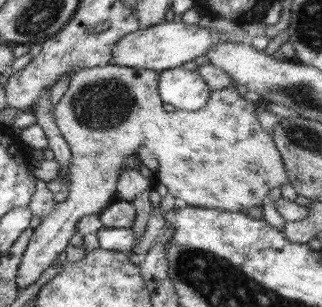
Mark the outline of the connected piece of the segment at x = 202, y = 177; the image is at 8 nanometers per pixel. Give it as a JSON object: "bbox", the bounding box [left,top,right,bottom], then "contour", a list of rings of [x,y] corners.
{"bbox":[16,64,289,288],"contour":[[[106,64],[105,66],[96,66],[91,68],[84,68],[73,73],[70,78],[68,90],[64,93],[64,96],[58,103],[56,103],[56,109],[54,112],[56,125],[59,127],[62,137],[68,142],[71,149],[71,160],[68,170],[69,179],[69,196],[64,202],[60,202],[56,209],[49,212],[46,217],[41,218],[40,224],[32,232],[28,245],[24,250],[21,262],[17,269],[16,283],[20,288],[26,288],[33,283],[36,283],[42,272],[46,271],[48,267],[52,266],[52,261],[58,259],[58,255],[66,249],[66,245],[69,244],[69,240],[76,233],[77,221],[90,214],[99,214],[106,206],[110,205],[112,201],[115,201],[117,197],[117,181],[120,175],[120,171],[125,165],[127,158],[137,155],[138,149],[145,147],[157,155],[159,166],[154,172],[156,183],[163,183],[168,191],[175,197],[175,199],[184,206],[201,207],[201,208],[214,208],[224,211],[237,211],[247,213],[249,207],[256,207],[263,205],[264,201],[267,201],[268,191],[272,187],[281,187],[281,185],[289,181],[289,175],[285,168],[281,153],[273,142],[272,136],[261,126],[261,123],[256,117],[256,105],[248,103],[245,97],[242,96],[234,86],[228,86],[220,88],[214,92],[214,97],[208,99],[208,103],[200,109],[200,111],[165,111],[163,107],[162,99],[158,95],[157,85],[159,80],[160,71],[152,71],[147,69],[136,69],[134,67],[122,67],[120,65]]]}

